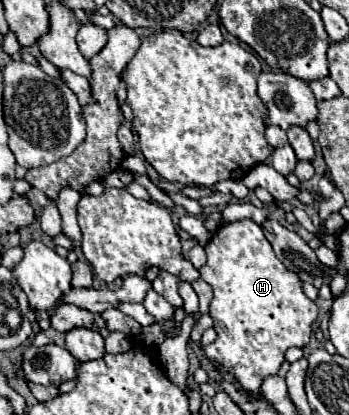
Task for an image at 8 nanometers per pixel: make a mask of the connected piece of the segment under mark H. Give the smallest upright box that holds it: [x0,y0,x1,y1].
[200,220,318,390]

